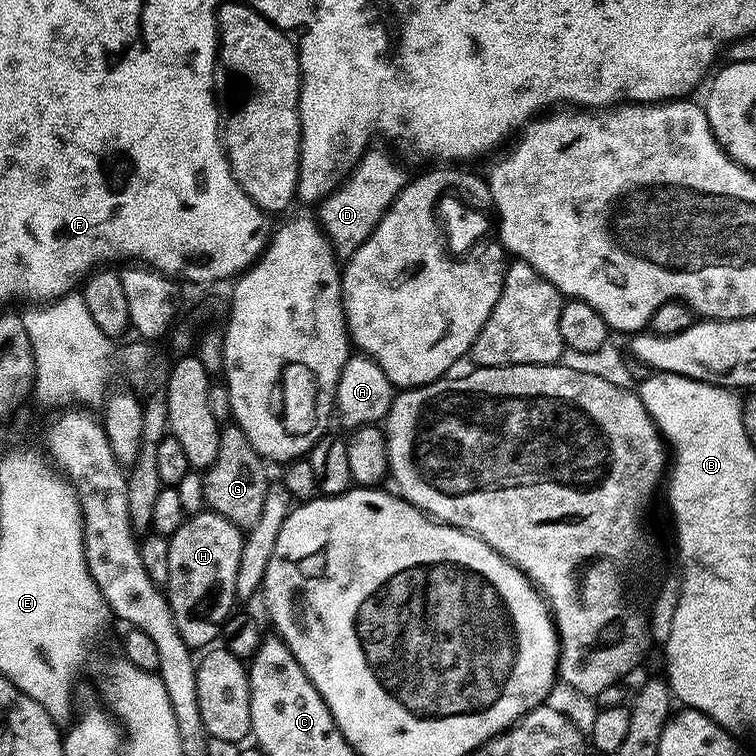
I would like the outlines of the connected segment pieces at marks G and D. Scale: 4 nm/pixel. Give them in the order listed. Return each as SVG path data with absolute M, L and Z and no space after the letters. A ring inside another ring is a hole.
M228 422L221 427L218 458L203 473L204 503L209 509L222 518L230 518L240 529L247 530L258 522L262 515L262 502L266 502L266 490L270 477L266 469L266 461L259 456L250 444L250 438L235 422Z
M370 148L361 156L356 167L337 185L335 191L324 197L319 205L318 222L341 259L351 257L358 246L373 233L407 181L408 174L397 166L392 157L382 150Z

